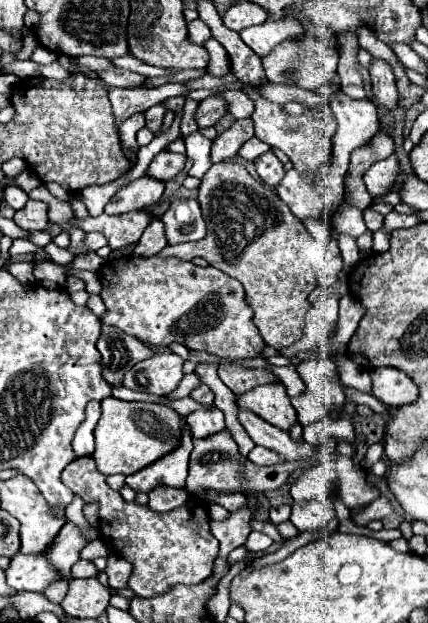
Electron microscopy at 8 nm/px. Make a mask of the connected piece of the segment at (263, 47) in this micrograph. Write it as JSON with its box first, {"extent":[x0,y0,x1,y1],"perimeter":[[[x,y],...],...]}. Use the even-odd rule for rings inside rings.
{"extent":[239,18,303,56],"perimeter":[[[283,18],[277,22],[267,20],[261,26],[249,26],[239,32],[241,40],[259,56],[265,56],[279,42],[287,38],[295,38],[299,34],[303,34],[303,26],[299,26],[299,22],[291,22],[289,18],[287,20]]]}

